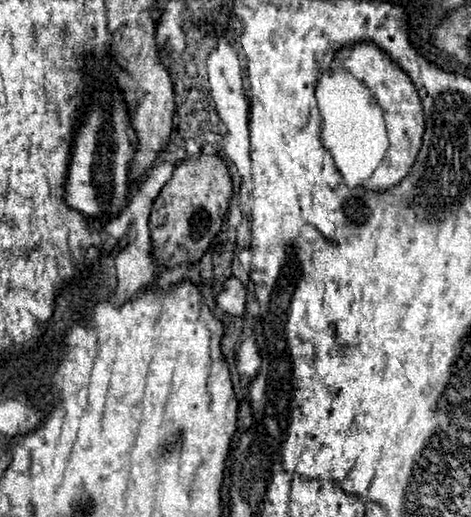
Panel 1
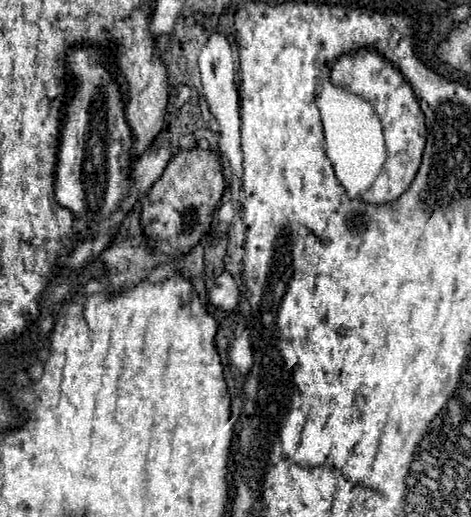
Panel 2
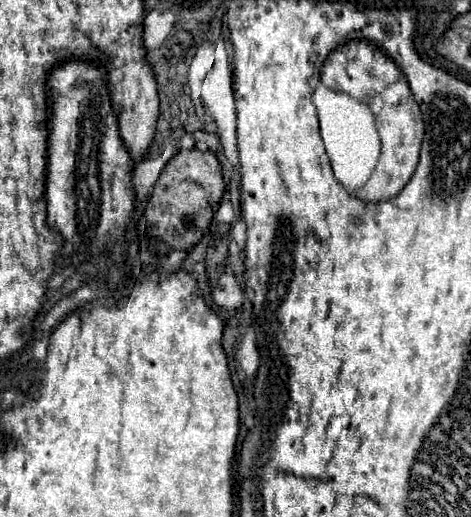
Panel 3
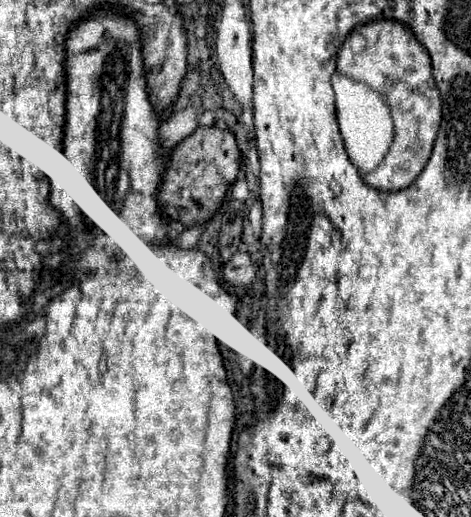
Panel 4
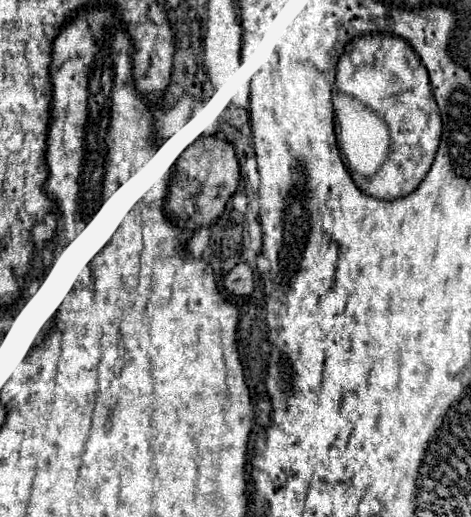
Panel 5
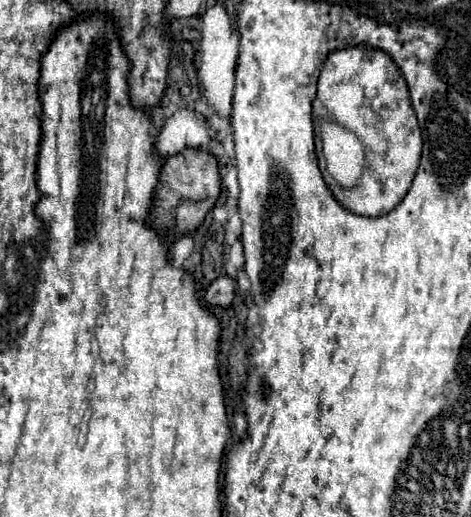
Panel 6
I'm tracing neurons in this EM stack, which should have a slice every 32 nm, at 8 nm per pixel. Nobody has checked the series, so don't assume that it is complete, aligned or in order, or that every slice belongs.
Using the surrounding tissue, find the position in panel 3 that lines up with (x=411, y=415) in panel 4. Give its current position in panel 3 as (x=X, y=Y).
(x=405, y=427)

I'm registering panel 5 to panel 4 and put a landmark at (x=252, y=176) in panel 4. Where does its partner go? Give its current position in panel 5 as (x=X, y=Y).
(x=250, y=191)

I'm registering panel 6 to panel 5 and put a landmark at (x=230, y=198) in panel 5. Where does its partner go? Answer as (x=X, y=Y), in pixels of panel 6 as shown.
(x=209, y=213)

